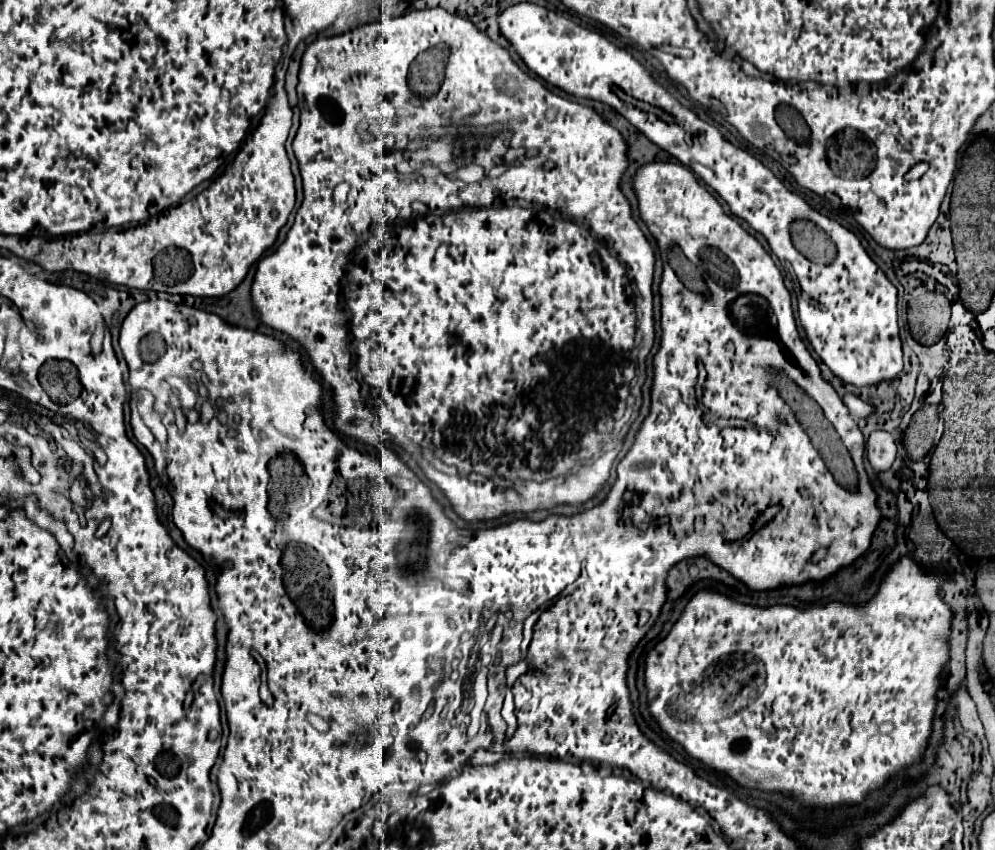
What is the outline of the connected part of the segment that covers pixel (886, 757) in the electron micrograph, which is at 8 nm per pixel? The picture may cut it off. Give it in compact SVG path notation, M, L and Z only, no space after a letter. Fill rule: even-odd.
M903 557L899 559L899 563L883 577L881 585L879 585L879 591L877 595L863 607L851 607L851 605L843 605L843 603L829 603L829 605L823 605L823 607L809 607L809 611L799 611L797 607L793 605L775 605L775 607L751 607L751 605L743 605L743 603L737 603L735 599L727 597L727 595L721 595L717 591L699 591L697 595L691 597L691 601L687 603L683 615L679 617L679 621L675 623L675 627L671 629L671 633L659 643L655 645L655 649L647 655L647 665L645 665L645 681L647 681L647 699L649 699L649 711L651 715L655 717L655 721L661 725L661 729L677 743L681 743L685 747L685 751L693 757L693 759L699 759L703 763L707 763L709 767L717 769L717 771L723 771L723 773L729 773L735 781L739 781L743 787L761 787L761 789L767 789L767 791L783 791L783 793L793 793L793 797L797 797L799 801L805 801L809 805L835 805L835 803L859 803L865 799L867 793L871 793L873 789L885 785L885 781L889 779L889 775L893 775L895 771L911 765L911 763L917 763L923 755L923 749L927 745L927 737L931 735L931 725L933 725L933 713L935 713L935 693L937 693L937 687L939 687L939 673L943 669L945 663L949 663L949 635L951 635L951 611L949 607L943 603L941 599L941 587L947 583L947 581L953 581L953 575L945 575L941 571L923 571L921 565L917 565L913 559L909 557ZM755 663L761 663L761 667L765 669L765 687L763 687L763 681L745 681L743 677L751 677L753 669L749 669L751 665Z

